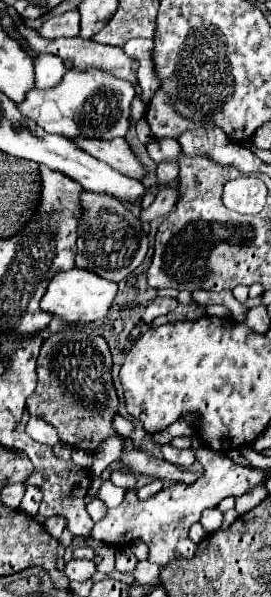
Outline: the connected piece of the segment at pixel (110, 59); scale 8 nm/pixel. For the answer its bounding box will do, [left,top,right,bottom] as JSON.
[17,24,137,86]

